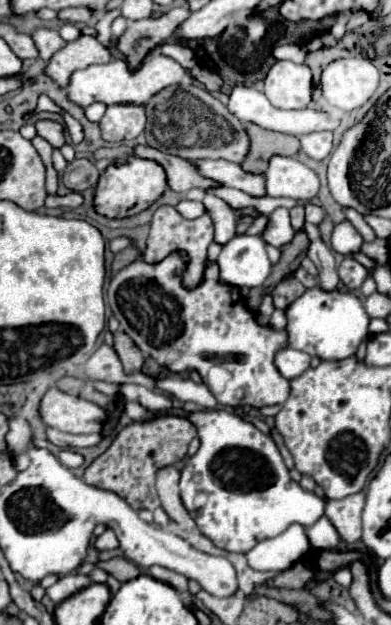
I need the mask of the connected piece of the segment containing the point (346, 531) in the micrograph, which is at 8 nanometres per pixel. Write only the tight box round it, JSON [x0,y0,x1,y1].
[325,493,365,543]

